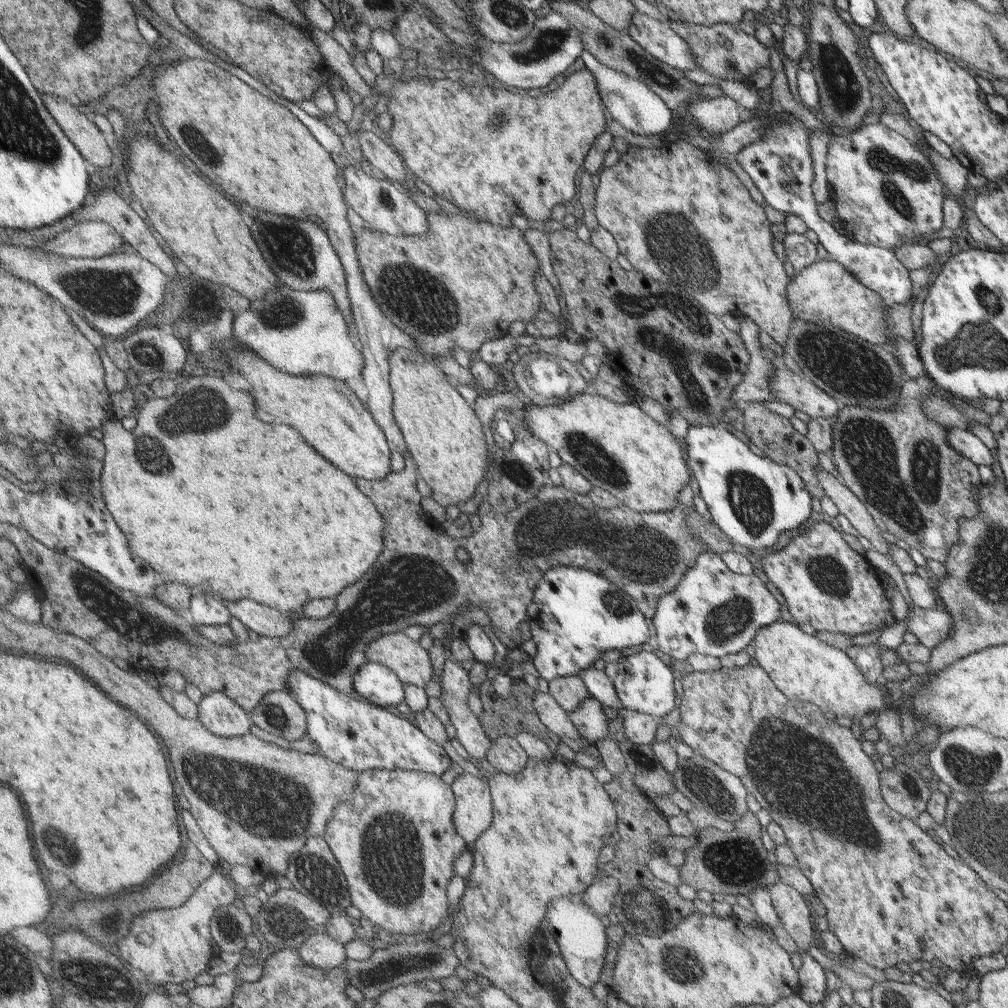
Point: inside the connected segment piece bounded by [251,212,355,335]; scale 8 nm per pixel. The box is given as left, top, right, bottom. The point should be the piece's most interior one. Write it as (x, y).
(301, 253)

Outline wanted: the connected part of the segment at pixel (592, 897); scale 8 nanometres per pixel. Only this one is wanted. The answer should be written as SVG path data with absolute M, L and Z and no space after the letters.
M601 873L595 876L594 882L578 897L598 917L607 916L612 912L614 898L618 894L618 885L617 879Z

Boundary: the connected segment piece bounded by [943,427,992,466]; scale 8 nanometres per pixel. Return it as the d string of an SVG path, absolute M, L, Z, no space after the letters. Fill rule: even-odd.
M944 427L943 432L946 442L956 453L973 462L975 466L979 464L990 466L992 459L989 449L967 429L947 428L945 433Z

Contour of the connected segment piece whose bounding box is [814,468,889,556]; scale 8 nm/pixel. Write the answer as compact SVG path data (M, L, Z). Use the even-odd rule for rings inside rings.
M824 469L814 472L818 485L824 490L824 495L832 500L838 514L843 515L849 524L871 543L873 550L888 555L888 543L881 536L878 526L873 522L863 503L844 485Z

